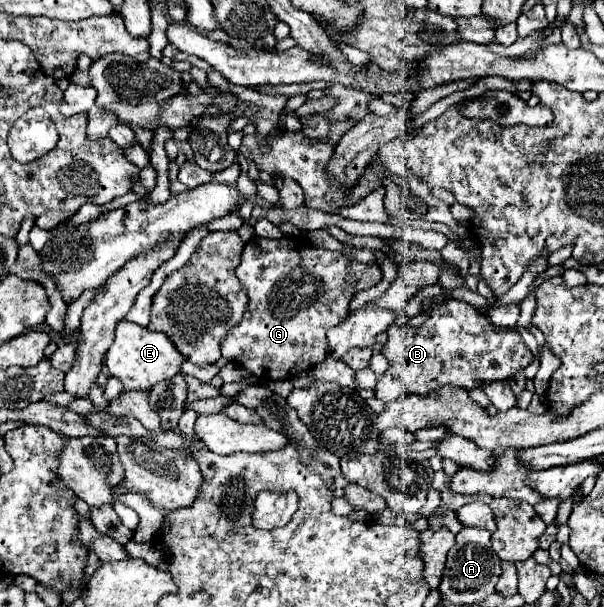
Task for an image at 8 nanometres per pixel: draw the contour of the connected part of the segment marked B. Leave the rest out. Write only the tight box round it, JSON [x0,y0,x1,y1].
[375,297,533,401]

